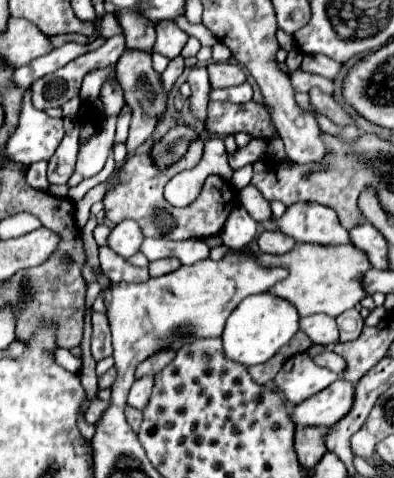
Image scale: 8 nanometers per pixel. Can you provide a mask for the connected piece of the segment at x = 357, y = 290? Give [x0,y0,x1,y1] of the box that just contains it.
[249,244,371,318]

